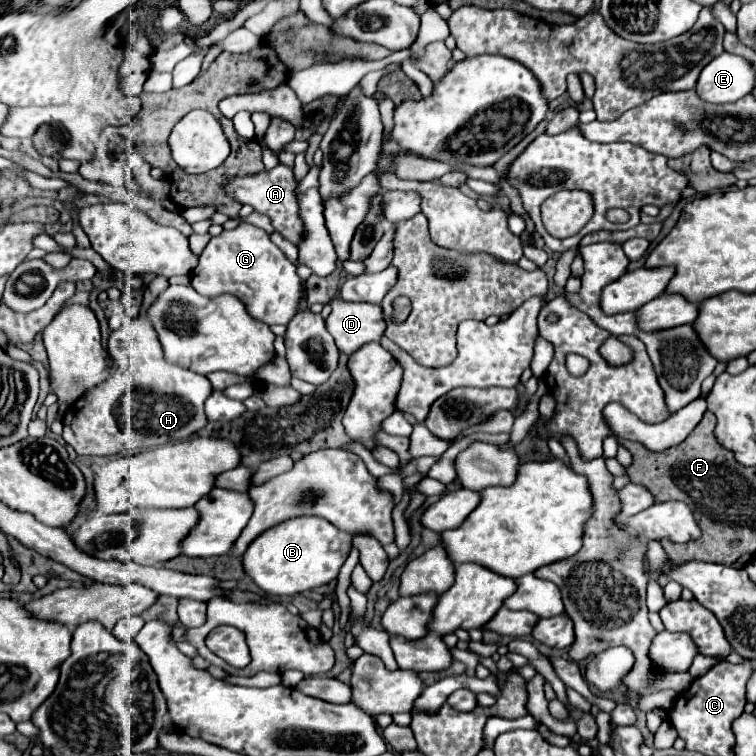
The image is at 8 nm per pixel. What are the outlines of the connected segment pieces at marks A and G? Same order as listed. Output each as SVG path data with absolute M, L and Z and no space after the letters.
M280 163L270 171L260 171L260 173L252 173L252 175L234 175L234 177L226 179L224 193L242 205L254 207L254 211L258 211L262 215L268 215L274 231L278 231L290 243L298 245L306 231L304 231L304 223L298 213L300 205L298 205L298 197L296 197L296 187L298 187L298 179L294 177L294 167Z
M242 223L232 231L222 231L218 237L212 237L190 277L192 287L200 295L218 297L230 293L246 303L254 319L260 319L266 325L286 325L296 315L302 291L302 279L296 275L296 267L270 241L266 231L250 223Z

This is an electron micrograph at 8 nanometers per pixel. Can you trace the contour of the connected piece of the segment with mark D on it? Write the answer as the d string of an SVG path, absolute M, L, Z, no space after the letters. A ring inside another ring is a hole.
M332 299L332 313L326 319L326 329L334 337L340 353L352 355L370 341L380 341L386 323L382 309L370 303L342 303Z

